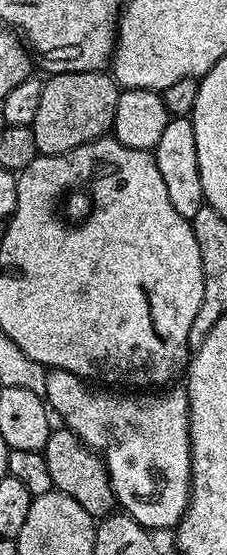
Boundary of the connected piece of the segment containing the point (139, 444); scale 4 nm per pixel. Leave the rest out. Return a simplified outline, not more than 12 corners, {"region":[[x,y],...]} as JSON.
{"region":[[46,371],[47,407],[102,457],[151,532],[190,503],[185,389],[90,390]]}

